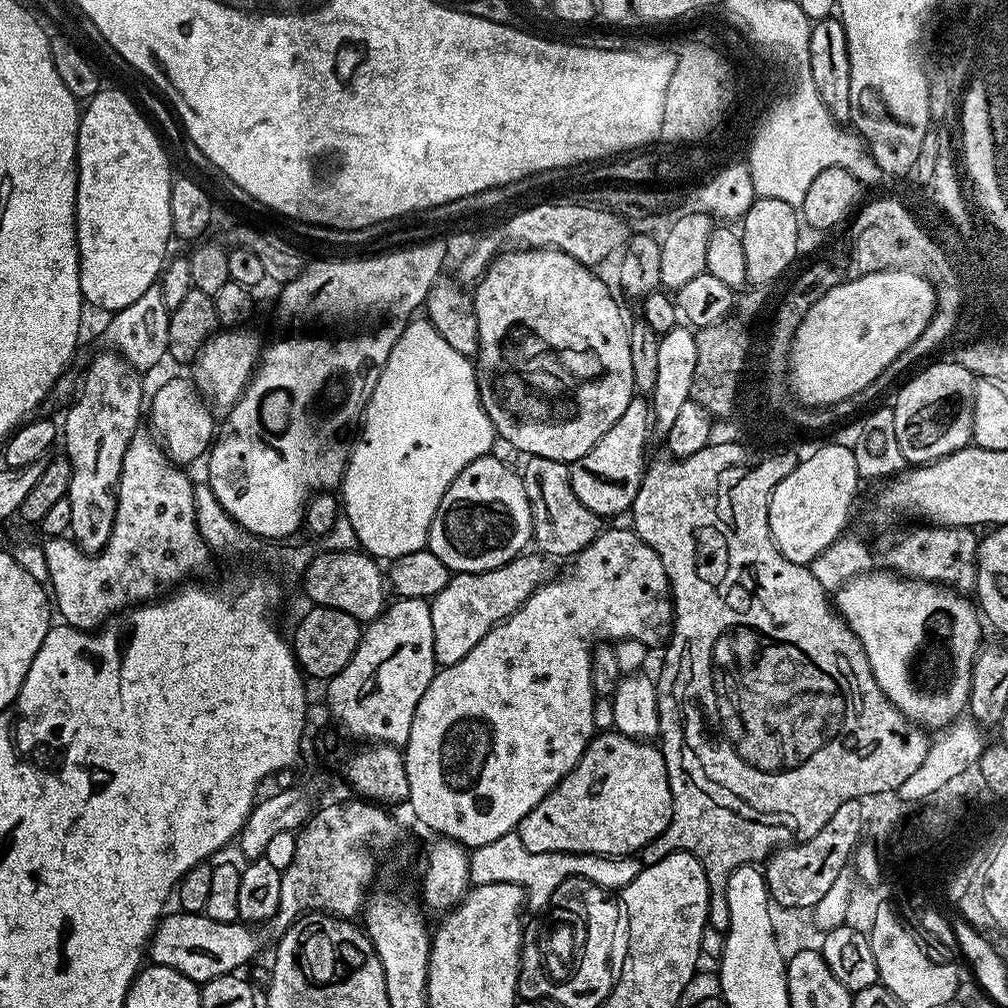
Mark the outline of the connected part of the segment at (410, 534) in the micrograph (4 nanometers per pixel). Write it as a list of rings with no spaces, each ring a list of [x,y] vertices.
[[[427,318],[409,320],[406,330],[402,330],[402,334],[398,338],[398,342],[394,342],[394,350],[390,350],[390,358],[386,358],[386,366],[374,386],[374,394],[370,394],[370,402],[364,411],[358,435],[350,448],[348,464],[344,468],[342,513],[349,518],[351,525],[354,526],[359,547],[369,556],[375,556],[381,562],[391,562],[398,559],[399,556],[425,551],[428,543],[428,531],[434,522],[434,514],[438,510],[446,490],[452,485],[454,478],[458,478],[460,471],[466,466],[470,466],[470,462],[489,455],[493,451],[492,443],[497,443],[497,440],[496,428],[490,422],[480,401],[480,391],[473,361],[469,357],[458,354],[458,350],[454,350],[454,346],[450,346],[450,342],[446,342],[446,338],[442,338],[442,334],[438,334],[438,330],[434,330],[434,326]]]

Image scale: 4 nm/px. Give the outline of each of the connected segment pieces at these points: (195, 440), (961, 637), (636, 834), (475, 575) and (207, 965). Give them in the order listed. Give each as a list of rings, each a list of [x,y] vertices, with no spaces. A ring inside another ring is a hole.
[[[176,376],[173,380],[158,385],[156,393],[153,396],[151,393],[150,403],[146,408],[147,423],[149,420],[157,428],[155,431],[164,453],[177,466],[189,466],[195,460],[203,461],[218,435],[218,420],[216,424],[209,401],[189,377],[188,380],[184,376]]]
[[[873,570],[850,578],[834,593],[834,607],[862,642],[878,686],[907,720],[925,730],[947,728],[952,721],[961,719],[968,706],[972,663],[982,647],[982,616],[977,605],[968,599],[943,584],[910,580],[887,570]]]
[[[615,730],[601,731],[599,734],[593,735],[592,741],[588,743],[582,754],[582,758],[565,774],[552,792],[546,794],[546,798],[542,798],[542,802],[538,802],[538,806],[534,806],[534,810],[530,810],[530,814],[526,814],[526,818],[522,818],[518,834],[522,838],[522,846],[526,846],[526,850],[534,850],[534,854],[581,852],[582,854],[594,854],[595,856],[630,856],[639,853],[651,840],[658,838],[658,834],[662,834],[662,830],[666,830],[671,817],[672,795],[670,794],[670,782],[666,772],[664,754],[659,747],[652,742],[624,736],[621,732]]]
[[[540,554],[528,555],[515,556],[494,570],[449,575],[446,586],[430,600],[437,665],[453,664],[466,658],[466,654],[470,654],[470,650],[474,650],[474,646],[486,638],[491,628],[517,612],[528,601],[530,594],[549,579],[549,561]]]
[[[179,910],[169,911],[161,916],[159,924],[152,932],[152,939],[149,940],[146,949],[146,956],[153,964],[170,966],[186,978],[190,978],[196,984],[205,984],[210,978],[219,976],[230,976],[241,971],[243,964],[248,964],[256,956],[260,948],[260,936],[255,927],[243,922],[231,924],[230,922],[214,922],[214,918],[205,916],[203,912],[182,912]]]

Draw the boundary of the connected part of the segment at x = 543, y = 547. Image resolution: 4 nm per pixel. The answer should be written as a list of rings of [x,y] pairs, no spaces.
[[[530,456],[523,461],[522,475],[526,486],[526,498],[532,511],[532,535],[534,548],[545,557],[568,556],[574,558],[590,542],[594,542],[602,531],[601,517],[588,510],[574,494],[574,486],[570,484],[569,465],[562,460]]]

